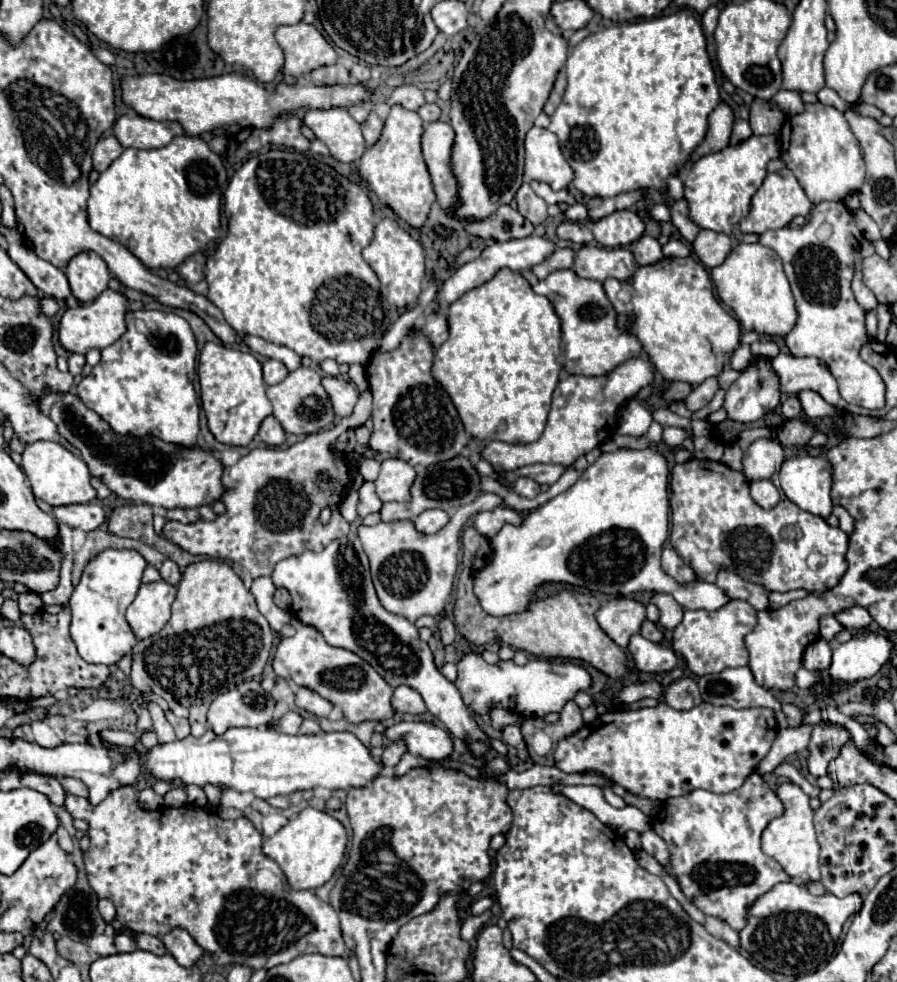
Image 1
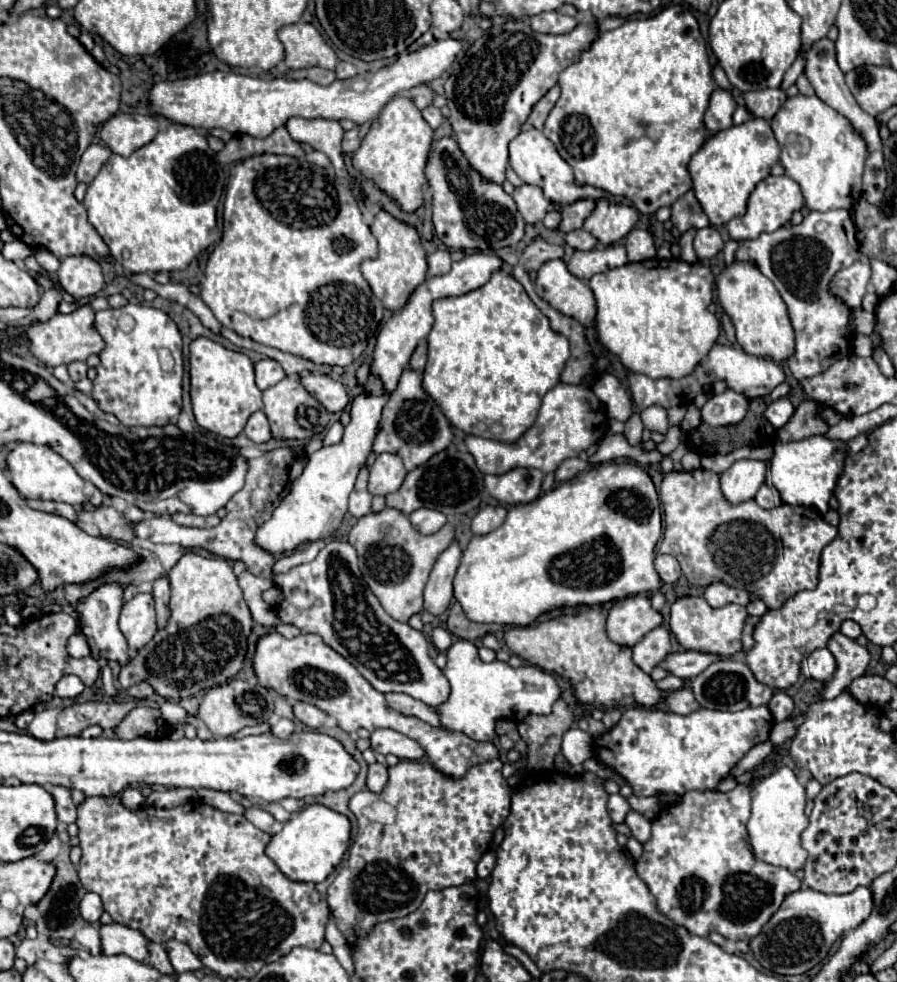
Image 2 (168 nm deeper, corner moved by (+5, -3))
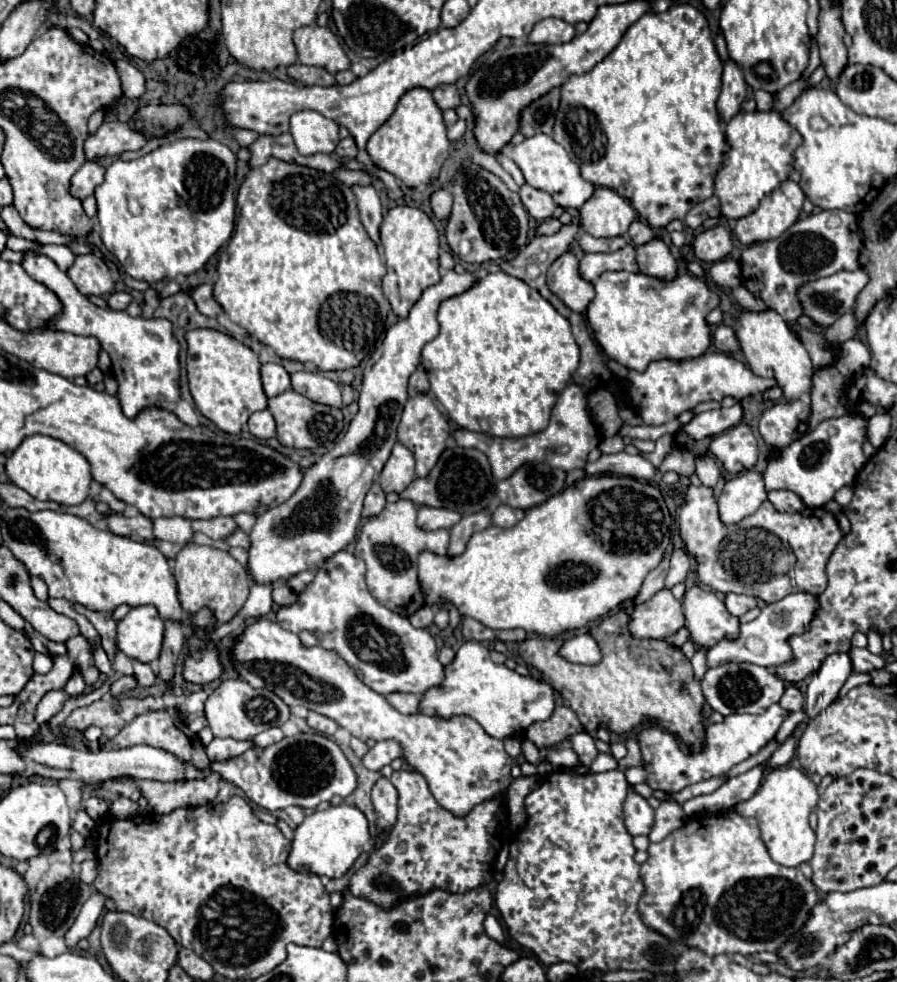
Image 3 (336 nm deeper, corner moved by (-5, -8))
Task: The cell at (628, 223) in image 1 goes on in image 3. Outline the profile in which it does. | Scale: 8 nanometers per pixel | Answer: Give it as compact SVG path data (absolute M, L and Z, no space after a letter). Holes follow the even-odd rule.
M603 186L595 188L593 196L579 208L577 214L581 228L595 238L623 236L635 218L637 214L631 204L615 190Z

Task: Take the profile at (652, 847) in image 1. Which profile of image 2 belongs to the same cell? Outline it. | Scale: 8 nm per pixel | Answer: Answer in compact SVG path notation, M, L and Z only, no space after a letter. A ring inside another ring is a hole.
M629 811L629 815L625 817L625 823L631 829L631 835L639 841L639 843L647 843L651 839L651 821L645 819L643 815L637 815L635 811Z

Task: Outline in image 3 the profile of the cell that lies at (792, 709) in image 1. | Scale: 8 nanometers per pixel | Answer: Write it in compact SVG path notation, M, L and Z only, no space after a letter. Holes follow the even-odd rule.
M787 686L785 694L779 700L779 706L789 710L789 712L803 710L803 694L801 694L801 690L797 686Z

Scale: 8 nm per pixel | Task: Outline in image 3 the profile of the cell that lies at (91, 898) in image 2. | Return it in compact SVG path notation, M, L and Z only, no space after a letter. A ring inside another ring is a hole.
M95 892L81 908L77 920L73 922L73 926L67 930L65 934L65 944L69 950L75 950L77 948L77 942L87 938L91 934L91 930L95 928L101 912L103 912L103 906L105 906L105 900L103 900L103 894Z

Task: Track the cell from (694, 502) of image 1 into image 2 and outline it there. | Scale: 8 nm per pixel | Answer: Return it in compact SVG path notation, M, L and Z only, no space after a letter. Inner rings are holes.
M707 469L671 471L663 477L659 497L663 501L664 533L658 554L673 555L692 586L707 587L715 581L735 589L745 589L765 601L767 609L777 609L789 597L805 589L815 589L819 583L821 551L837 537L837 527L829 525L813 507L779 505L761 509L753 499L745 503L729 503L721 493L719 475Z

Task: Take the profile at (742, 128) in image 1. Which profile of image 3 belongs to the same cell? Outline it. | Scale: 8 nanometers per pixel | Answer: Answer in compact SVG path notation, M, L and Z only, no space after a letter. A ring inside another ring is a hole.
M757 90L755 102L757 102L757 110L771 110L773 102L775 102L775 94L767 92L767 90Z

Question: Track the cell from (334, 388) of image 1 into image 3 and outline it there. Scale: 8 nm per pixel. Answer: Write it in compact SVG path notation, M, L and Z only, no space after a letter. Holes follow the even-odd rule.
M293 372L291 388L297 394L303 394L309 400L315 400L319 404L327 404L327 406L335 406L335 408L343 406L341 388L333 380L323 378L317 372Z

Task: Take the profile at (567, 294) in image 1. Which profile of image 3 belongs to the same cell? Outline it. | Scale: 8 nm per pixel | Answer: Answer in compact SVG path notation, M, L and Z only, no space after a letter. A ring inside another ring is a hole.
M565 252L561 254L551 268L547 270L547 286L553 294L557 294L573 312L585 312L587 304L595 298L595 290L591 282L585 282L579 276L579 260Z

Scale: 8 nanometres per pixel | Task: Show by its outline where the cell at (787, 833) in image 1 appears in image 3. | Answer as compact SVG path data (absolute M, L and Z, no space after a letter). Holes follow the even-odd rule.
M793 766L771 768L759 786L759 790L735 808L741 816L755 816L759 820L761 836L767 844L771 858L783 866L799 866L811 858L815 846L815 832L809 826L809 814L815 810L819 800L817 786L807 778L807 774Z

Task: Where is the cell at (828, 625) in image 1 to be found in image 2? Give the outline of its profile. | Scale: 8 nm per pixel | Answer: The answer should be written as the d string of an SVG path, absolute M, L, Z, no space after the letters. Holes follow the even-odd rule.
M839 631L829 639L827 649L837 659L837 673L833 681L825 685L819 699L835 699L853 679L861 677L869 665L867 649L857 645L853 639L841 635Z

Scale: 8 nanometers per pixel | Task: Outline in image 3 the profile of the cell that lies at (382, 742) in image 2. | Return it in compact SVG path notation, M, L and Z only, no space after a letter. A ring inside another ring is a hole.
M383 740L377 742L365 756L363 756L363 766L367 770L379 772L385 764L389 764L393 758L401 758L401 748L395 744L395 740Z

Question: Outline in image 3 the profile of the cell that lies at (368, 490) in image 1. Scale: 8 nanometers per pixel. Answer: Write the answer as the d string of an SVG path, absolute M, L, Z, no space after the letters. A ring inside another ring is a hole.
M375 482L365 498L365 506L363 506L363 516L371 518L377 516L381 510L385 508L385 492L381 490L381 486Z

